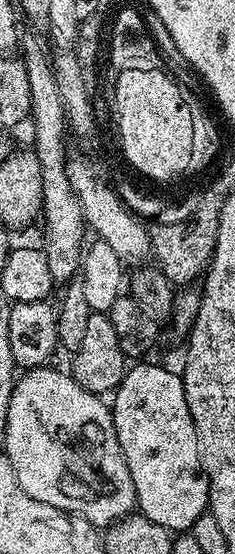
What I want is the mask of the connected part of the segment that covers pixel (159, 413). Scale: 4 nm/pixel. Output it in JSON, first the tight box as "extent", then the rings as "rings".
{"extent":[110,362,208,534],"rings":[[[148,362],[133,363],[136,365],[125,371],[120,385],[115,388],[111,397],[113,400],[110,400],[112,421],[126,466],[130,466],[130,478],[134,478],[139,515],[150,518],[150,522],[158,522],[158,526],[167,528],[173,534],[184,534],[208,508],[208,477],[200,467],[198,434],[194,430],[194,418],[190,418],[190,406],[186,406],[183,379],[160,364],[144,363]]]}

